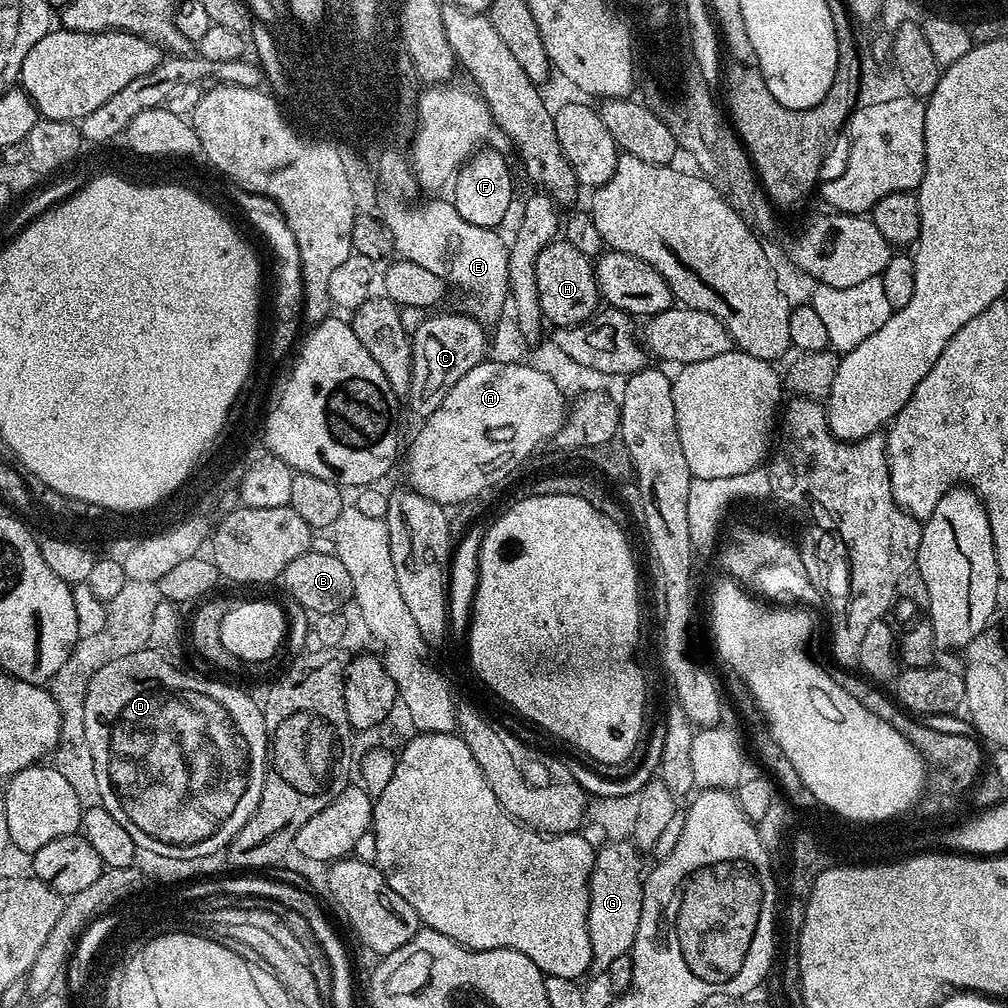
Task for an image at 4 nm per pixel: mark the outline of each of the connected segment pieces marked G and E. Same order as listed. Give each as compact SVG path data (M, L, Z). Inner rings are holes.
M627 839L620 840L617 844L608 844L603 849L602 847L596 853L596 861L592 867L592 873L590 874L590 882L588 883L588 929L590 930L590 950L592 951L592 968L598 970L606 970L610 966L610 962L614 958L621 957L631 953L632 943L634 938L638 934L638 922L642 918L642 898L644 897L644 880L642 879L642 872L640 876L640 857L641 853L638 851L636 845L629 842Z
M432 198L429 204L407 208L404 202L388 202L382 219L393 235L395 251L403 259L418 262L425 270L446 278L449 285L457 284L476 299L476 308L490 318L496 318L509 299L508 249L501 234L494 228L483 228L466 222L462 214L447 199Z

